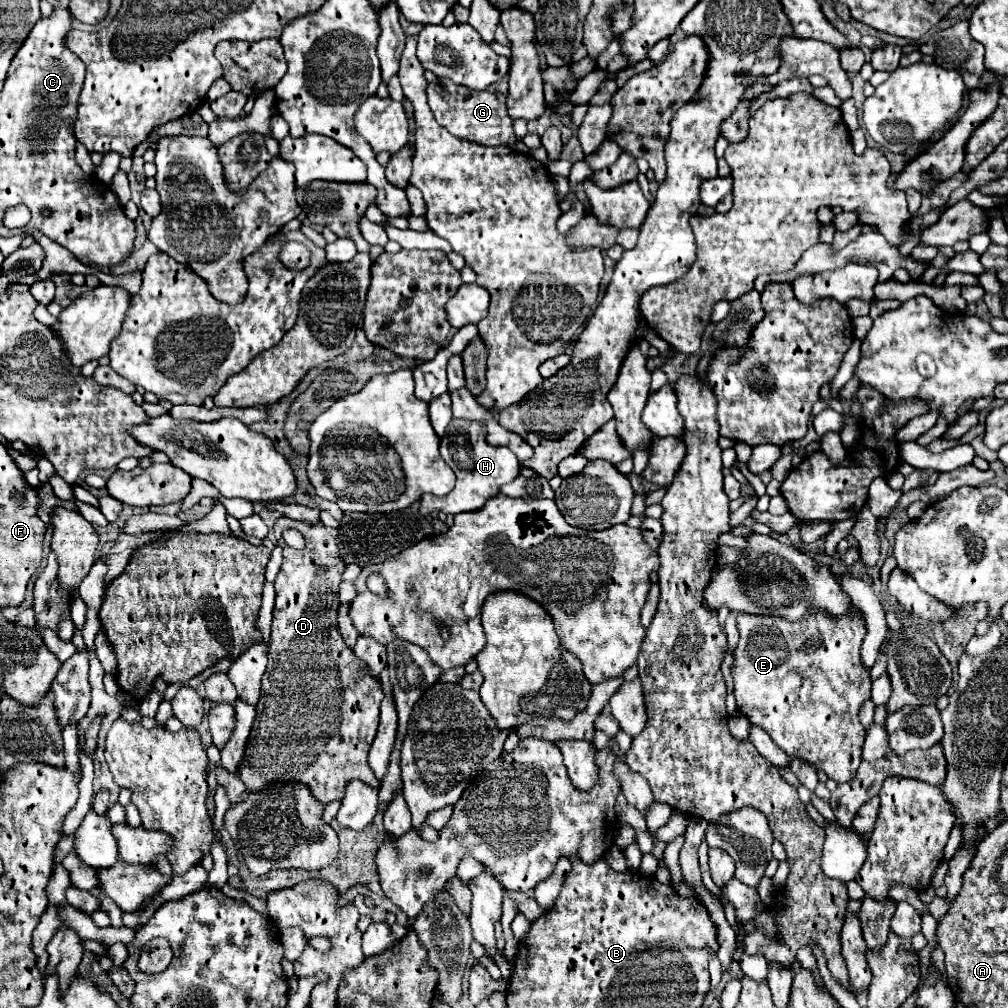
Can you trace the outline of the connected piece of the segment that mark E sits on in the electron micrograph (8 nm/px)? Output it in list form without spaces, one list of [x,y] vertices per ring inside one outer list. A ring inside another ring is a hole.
[[[816,611],[800,621],[784,621],[772,615],[738,615],[736,627],[740,641],[734,649],[732,677],[734,697],[738,711],[744,713],[754,725],[768,731],[772,741],[792,757],[812,763],[816,769],[826,771],[836,783],[846,783],[856,777],[856,769],[862,757],[862,745],[866,731],[858,721],[858,709],[870,699],[870,669],[862,665],[860,645],[866,635],[864,617],[860,611],[852,611],[844,617],[832,617],[830,613]]]

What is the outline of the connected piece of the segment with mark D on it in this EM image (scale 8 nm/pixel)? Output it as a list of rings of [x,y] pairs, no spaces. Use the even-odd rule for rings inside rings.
[[[280,517],[274,523],[274,535],[278,545],[284,549],[284,563],[274,581],[276,605],[268,669],[262,677],[262,695],[256,705],[256,719],[252,725],[252,733],[248,737],[248,745],[244,747],[242,765],[238,765],[236,775],[246,785],[246,793],[256,793],[276,781],[300,781],[308,785],[308,789],[312,789],[312,795],[318,801],[340,801],[344,797],[344,785],[350,779],[360,779],[370,787],[380,787],[372,769],[368,767],[366,757],[376,735],[380,701],[384,699],[384,693],[380,681],[372,679],[366,667],[354,657],[352,649],[344,645],[336,625],[338,585],[342,581],[342,571],[346,567],[346,563],[340,559],[336,545],[338,531],[328,527],[326,537],[326,527],[322,527],[322,523],[316,525]],[[286,529],[298,529],[304,535],[306,547],[302,551],[292,549],[284,543],[282,531]]]

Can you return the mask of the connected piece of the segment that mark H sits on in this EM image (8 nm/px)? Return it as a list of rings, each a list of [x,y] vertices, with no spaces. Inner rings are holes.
[[[454,419],[452,425],[448,425],[444,437],[440,439],[440,455],[452,467],[452,471],[456,475],[456,485],[444,497],[426,495],[428,499],[420,499],[420,513],[424,513],[424,517],[432,515],[432,511],[442,511],[446,515],[448,513],[458,515],[462,511],[480,509],[486,499],[490,499],[492,495],[498,493],[500,485],[514,481],[518,475],[518,469],[520,469],[516,455],[508,447],[490,445],[486,441],[484,425],[480,425],[478,421],[462,423],[460,419]]]

